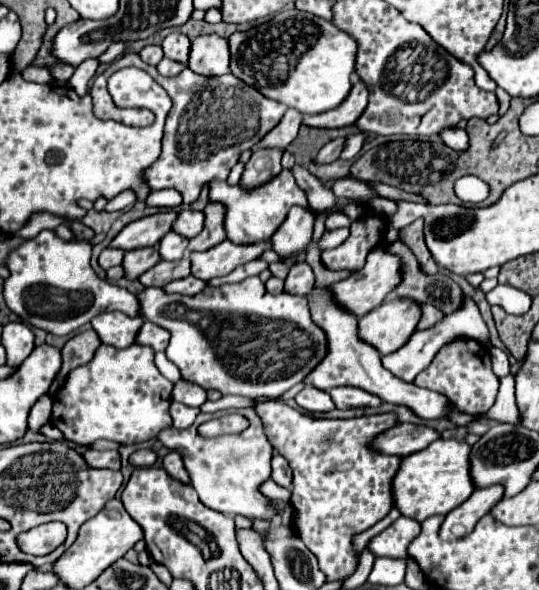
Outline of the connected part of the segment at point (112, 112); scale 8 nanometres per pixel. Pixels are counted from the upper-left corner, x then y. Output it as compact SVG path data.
M125 52L119 60L109 64L109 68L97 76L97 80L91 86L93 96L93 114L101 120L113 120L115 116L121 116L121 124L131 126L149 126L155 116L151 110L143 108L123 108L119 110L113 102L113 98L107 92L107 78L125 68L125 66L137 66L149 72L171 96L173 108L165 122L165 136L163 136L163 152L155 164L147 168L147 180L153 190L159 188L175 188L181 192L183 202L191 204L197 200L201 188L209 184L213 178L227 180L231 168L237 164L243 150L253 148L257 142L263 140L263 136L279 124L283 118L287 106L275 100L265 98L259 94L253 86L247 86L243 80L235 78L233 74L223 74L215 78L199 76L193 70L185 68L175 78L165 78L157 72L155 66L145 64L139 54Z

